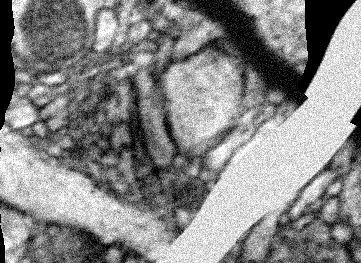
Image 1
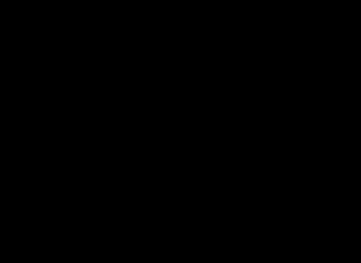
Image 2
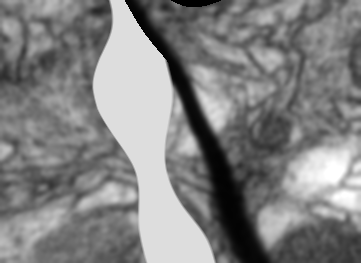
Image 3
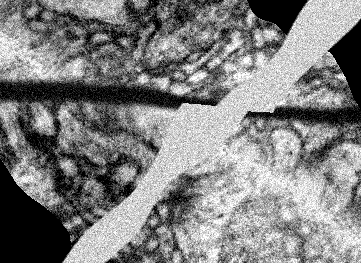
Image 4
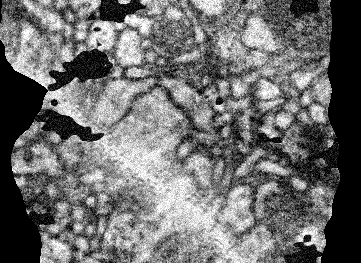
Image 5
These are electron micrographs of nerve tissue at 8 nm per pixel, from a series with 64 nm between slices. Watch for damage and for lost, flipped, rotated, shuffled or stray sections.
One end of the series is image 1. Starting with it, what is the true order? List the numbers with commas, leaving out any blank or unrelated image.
1, 3, 5, 4

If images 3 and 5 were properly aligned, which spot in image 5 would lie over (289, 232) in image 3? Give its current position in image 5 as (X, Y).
(269, 18)

